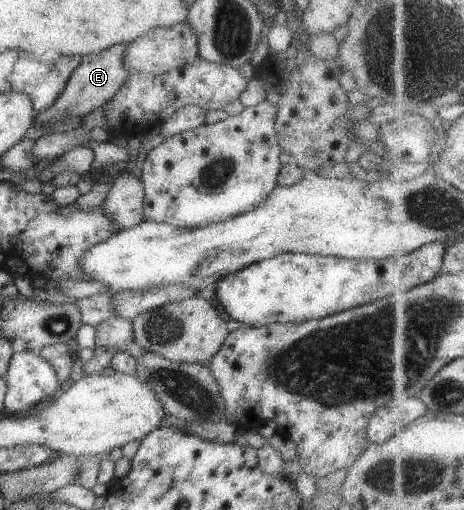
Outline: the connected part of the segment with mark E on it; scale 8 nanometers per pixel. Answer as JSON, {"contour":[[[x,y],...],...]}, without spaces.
{"contour":[[[112,45],[99,53],[81,56],[79,65],[71,72],[65,87],[57,96],[57,99],[33,118],[33,125],[43,125],[51,119],[65,119],[65,117],[83,117],[86,113],[97,109],[103,103],[109,101],[119,85],[127,79],[128,71],[123,67],[123,53],[126,45]]]}

